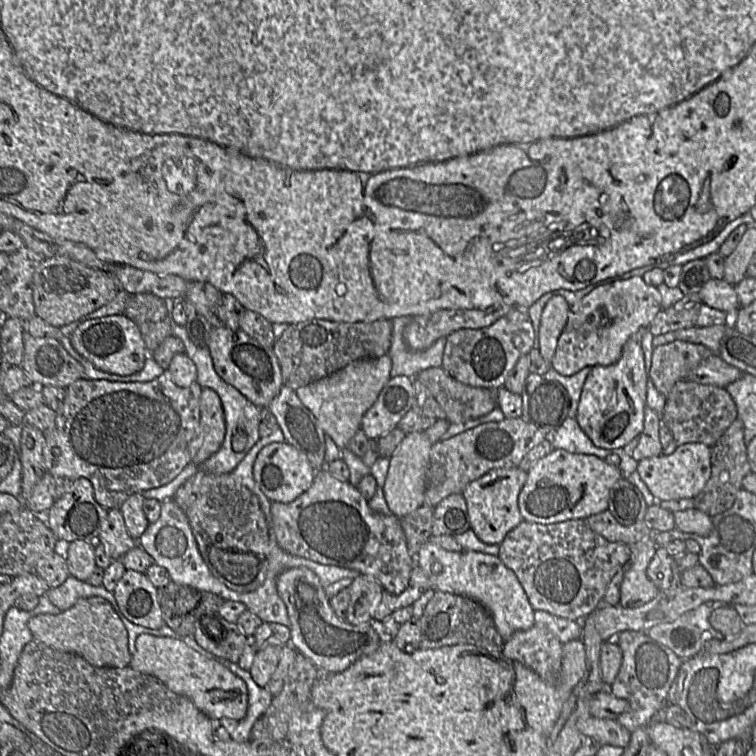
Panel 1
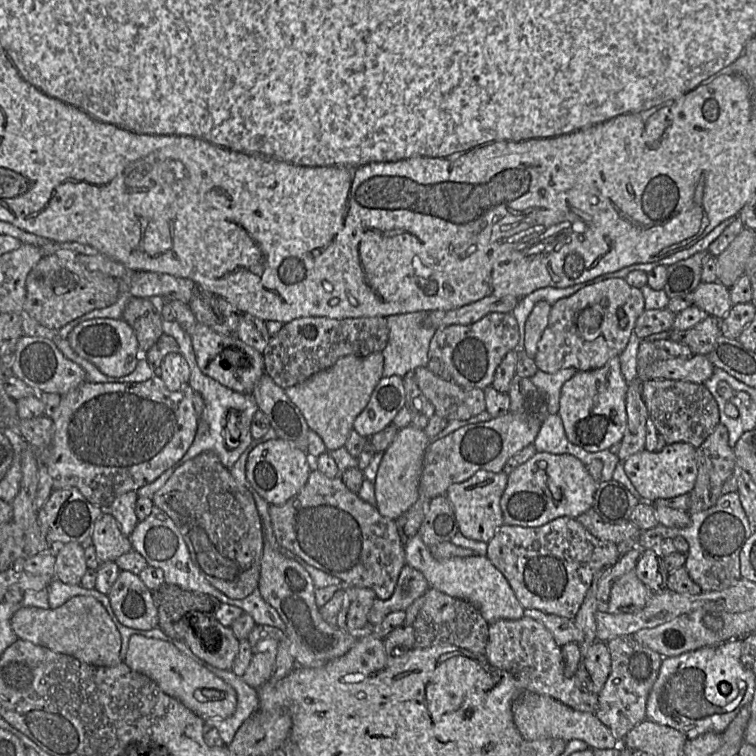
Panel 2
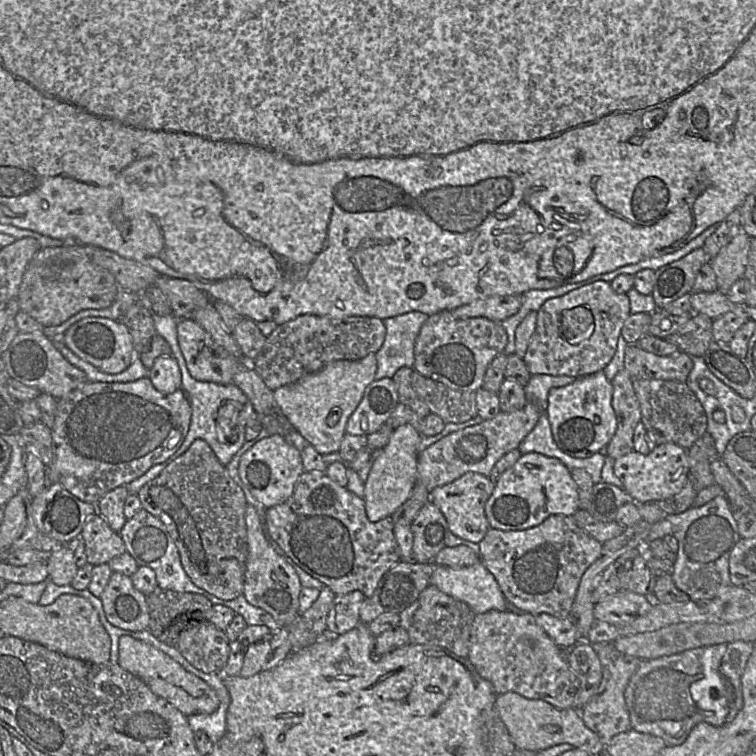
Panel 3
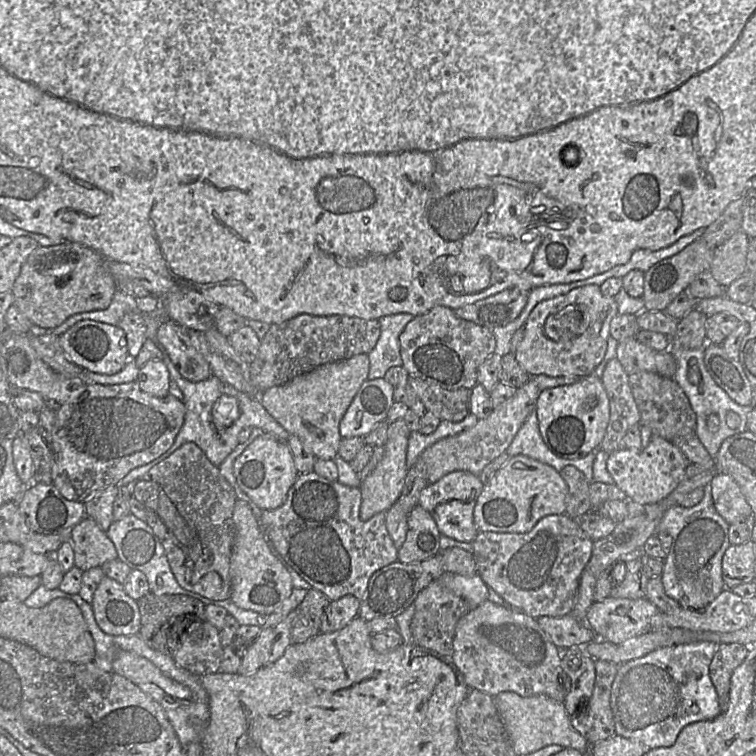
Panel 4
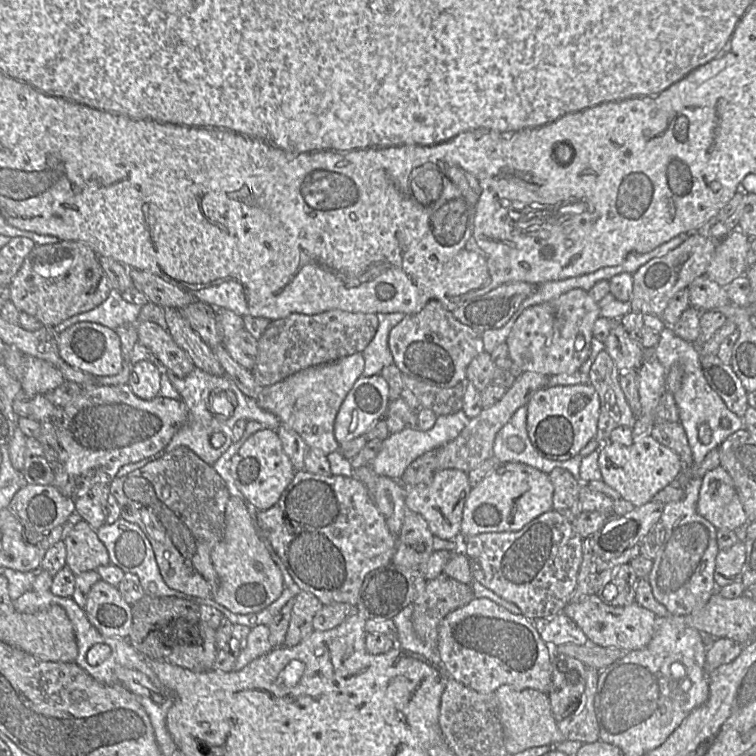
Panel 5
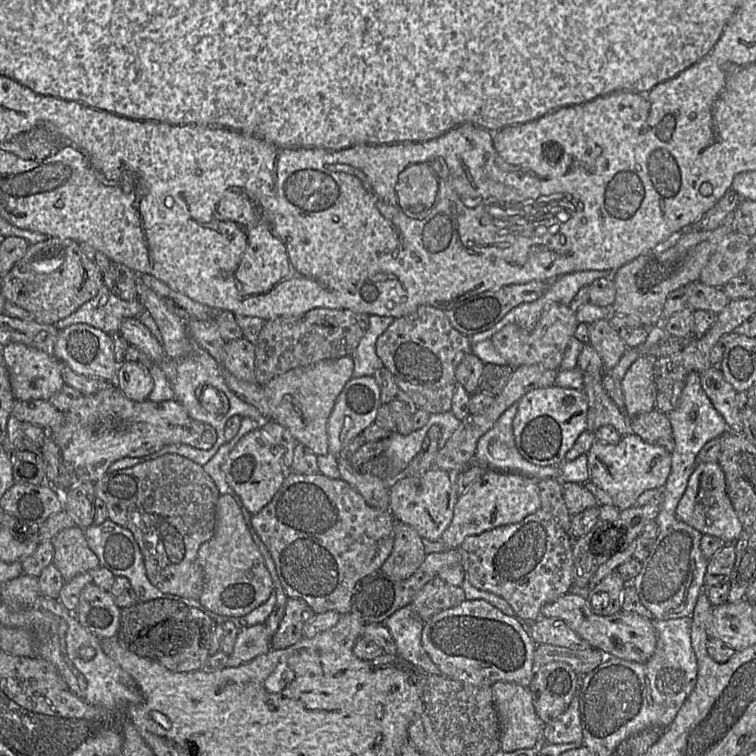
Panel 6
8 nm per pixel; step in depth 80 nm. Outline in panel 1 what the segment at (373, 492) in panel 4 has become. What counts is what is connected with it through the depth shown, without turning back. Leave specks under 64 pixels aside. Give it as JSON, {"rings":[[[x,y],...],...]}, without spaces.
{"rings":[[[411,432],[406,434],[389,458],[389,469],[382,490],[392,515],[399,519],[424,504],[431,446],[424,432]]]}

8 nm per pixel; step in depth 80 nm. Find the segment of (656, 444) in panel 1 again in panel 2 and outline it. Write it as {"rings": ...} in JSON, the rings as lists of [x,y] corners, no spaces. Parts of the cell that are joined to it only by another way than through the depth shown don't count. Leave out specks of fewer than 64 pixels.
{"rings":[[[639,379],[630,382],[626,393],[627,427],[619,444],[609,450],[616,453],[621,461],[629,456],[645,450],[647,422],[649,414],[641,395]]]}

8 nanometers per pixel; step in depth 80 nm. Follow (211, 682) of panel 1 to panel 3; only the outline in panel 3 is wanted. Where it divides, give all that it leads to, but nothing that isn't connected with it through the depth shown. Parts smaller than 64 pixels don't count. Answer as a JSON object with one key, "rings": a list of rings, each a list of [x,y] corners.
{"rings":[[[121,636],[117,663],[145,682],[151,691],[167,700],[184,715],[213,713],[220,704],[216,692],[201,678],[185,670],[179,663],[156,647],[131,636]]]}

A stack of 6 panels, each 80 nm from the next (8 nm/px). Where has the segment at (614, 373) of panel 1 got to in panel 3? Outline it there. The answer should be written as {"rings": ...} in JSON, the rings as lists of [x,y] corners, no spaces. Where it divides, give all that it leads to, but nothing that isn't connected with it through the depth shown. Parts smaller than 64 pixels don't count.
{"rings":[[[603,370],[576,378],[566,386],[552,388],[545,410],[553,439],[566,454],[586,458],[604,451],[617,429],[617,419],[612,407],[613,386]]]}

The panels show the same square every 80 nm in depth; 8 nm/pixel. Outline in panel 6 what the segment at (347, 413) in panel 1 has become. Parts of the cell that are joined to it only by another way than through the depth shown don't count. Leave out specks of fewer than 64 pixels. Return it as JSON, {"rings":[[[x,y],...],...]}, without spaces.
{"rings":[[[345,356],[294,368],[273,378],[264,386],[271,420],[285,427],[298,443],[306,446],[315,455],[328,454],[328,418],[338,395],[353,378],[353,370],[353,359]]]}

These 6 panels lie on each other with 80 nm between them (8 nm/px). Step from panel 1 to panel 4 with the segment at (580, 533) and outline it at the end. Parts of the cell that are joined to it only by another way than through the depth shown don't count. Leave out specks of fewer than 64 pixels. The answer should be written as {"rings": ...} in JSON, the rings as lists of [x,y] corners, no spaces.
{"rings":[[[566,514],[541,518],[525,533],[479,532],[472,542],[472,554],[478,574],[486,585],[519,611],[537,619],[540,616],[561,617],[571,612],[580,575],[591,558],[594,541]]]}

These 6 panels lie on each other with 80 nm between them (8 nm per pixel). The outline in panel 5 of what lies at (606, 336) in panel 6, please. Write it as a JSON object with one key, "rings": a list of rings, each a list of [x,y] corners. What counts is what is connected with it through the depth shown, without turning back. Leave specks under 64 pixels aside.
{"rings":[[[616,325],[604,341],[604,350],[611,356],[619,371],[637,370],[644,360],[653,356],[633,339],[622,325]]]}

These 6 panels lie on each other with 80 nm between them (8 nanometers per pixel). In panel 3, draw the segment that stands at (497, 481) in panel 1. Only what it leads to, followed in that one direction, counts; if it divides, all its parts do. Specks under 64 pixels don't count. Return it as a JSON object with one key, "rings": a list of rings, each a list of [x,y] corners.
{"rings":[[[468,472],[453,482],[434,488],[429,492],[428,502],[439,508],[453,535],[473,543],[479,543],[490,529],[485,516],[485,504],[494,487],[495,479],[476,472]]]}

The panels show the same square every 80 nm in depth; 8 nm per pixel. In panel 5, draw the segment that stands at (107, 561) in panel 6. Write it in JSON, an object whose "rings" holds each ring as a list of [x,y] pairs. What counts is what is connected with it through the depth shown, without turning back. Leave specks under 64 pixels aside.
{"rings":[[[119,518],[111,524],[106,523],[98,528],[96,534],[108,551],[109,563],[122,569],[124,573],[137,575],[144,594],[149,596],[175,596],[183,599],[192,596],[174,590],[164,582],[155,559],[152,545],[137,524]]]}

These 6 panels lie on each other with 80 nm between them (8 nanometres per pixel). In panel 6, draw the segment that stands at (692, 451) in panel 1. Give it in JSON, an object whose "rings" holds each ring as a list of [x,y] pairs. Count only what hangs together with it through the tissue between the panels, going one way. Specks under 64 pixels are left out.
{"rings":[[[635,433],[626,434],[617,444],[596,440],[586,453],[591,482],[606,491],[613,499],[614,506],[625,510],[633,507],[645,490],[665,486],[671,471],[671,453],[658,445],[650,444]]]}

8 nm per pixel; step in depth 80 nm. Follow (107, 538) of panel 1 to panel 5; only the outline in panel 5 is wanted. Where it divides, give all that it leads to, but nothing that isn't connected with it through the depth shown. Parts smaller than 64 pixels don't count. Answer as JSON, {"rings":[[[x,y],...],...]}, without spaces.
{"rings":[[[74,516],[62,539],[66,546],[66,566],[77,576],[109,564],[108,551],[86,521]]]}

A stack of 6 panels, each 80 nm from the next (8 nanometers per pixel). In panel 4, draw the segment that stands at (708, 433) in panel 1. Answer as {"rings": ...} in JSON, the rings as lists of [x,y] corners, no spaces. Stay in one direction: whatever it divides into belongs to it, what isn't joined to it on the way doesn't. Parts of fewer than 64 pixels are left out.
{"rings":[[[652,372],[628,374],[629,385],[641,415],[641,424],[647,426],[652,435],[669,442],[678,437],[695,435],[696,414],[682,388],[672,379]]]}

